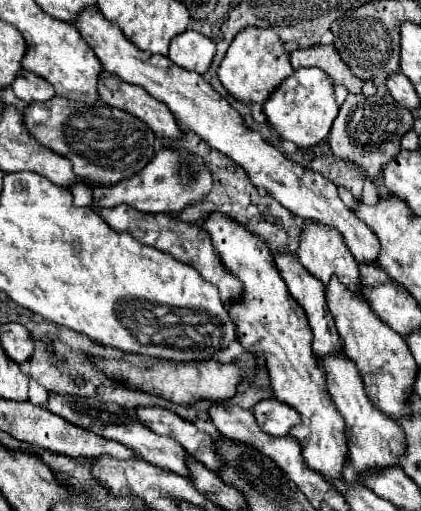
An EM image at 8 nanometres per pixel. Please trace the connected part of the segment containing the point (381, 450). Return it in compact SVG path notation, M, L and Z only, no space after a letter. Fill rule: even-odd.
M325 356L325 360L321 360L319 366L325 370L327 390L333 398L337 410L345 418L349 456L347 456L347 464L343 468L343 478L349 480L351 484L355 484L355 482L359 482L359 480L355 480L357 472L395 466L399 462L399 456L405 452L405 434L401 432L399 424L393 418L383 416L383 412L377 406L373 406L373 402L369 400L369 396L365 392L363 378L357 370L357 364L349 356Z

